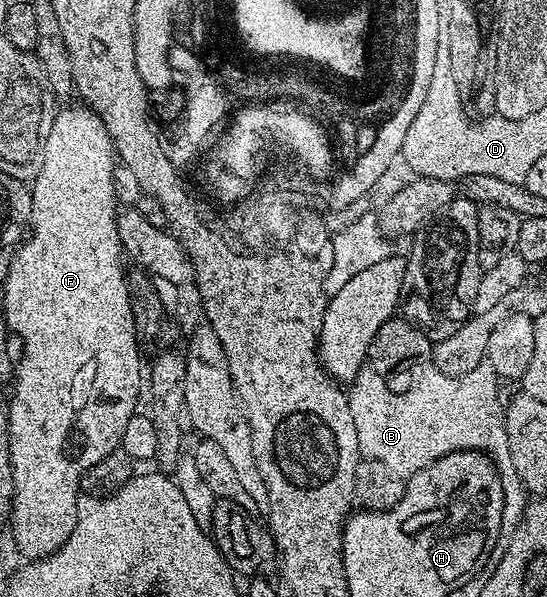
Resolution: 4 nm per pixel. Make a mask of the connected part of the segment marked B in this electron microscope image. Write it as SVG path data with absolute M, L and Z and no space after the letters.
M486 361L458 377L428 369L413 387L405 391L391 391L384 383L387 383L385 376L365 365L351 380L352 391L347 392L361 456L382 461L382 465L394 474L407 477L455 451L487 453L496 465L503 489L500 539L507 541L513 535L517 521L524 515L528 493L510 457L495 369Z

